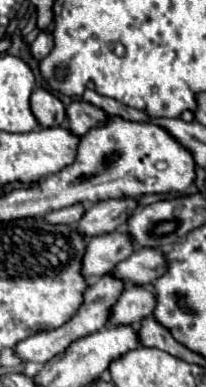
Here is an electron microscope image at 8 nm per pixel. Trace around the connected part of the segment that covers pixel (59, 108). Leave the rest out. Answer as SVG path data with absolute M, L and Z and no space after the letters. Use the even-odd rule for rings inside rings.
M45 89L31 93L31 111L41 127L59 127L65 123L65 105Z

